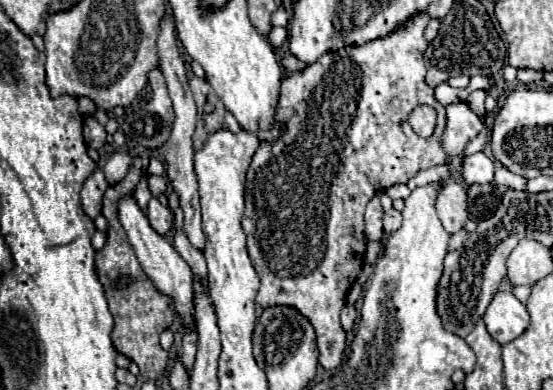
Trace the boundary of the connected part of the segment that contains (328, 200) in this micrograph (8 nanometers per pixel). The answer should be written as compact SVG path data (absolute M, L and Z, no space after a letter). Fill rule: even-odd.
M417 16L417 20L413 20L413 24L409 24L409 28L401 28L401 32L393 32L385 38L377 38L373 42L367 42L363 46L357 48L343 48L341 52L327 52L325 56L321 56L317 62L313 62L311 66L307 66L301 72L289 74L283 84L281 84L281 96L279 96L279 104L277 104L277 112L275 112L275 122L283 128L281 136L271 142L265 140L253 160L251 166L247 170L247 182L245 182L245 214L241 220L243 232L247 234L247 252L249 258L253 262L253 268L259 274L261 286L257 292L257 304L261 308L271 308L271 306L291 306L295 308L301 316L305 316L311 326L315 328L317 334L317 348L319 348L319 364L325 370L335 370L341 360L343 360L343 352L345 352L345 330L339 322L339 312L345 306L345 296L351 288L351 284L355 282L361 266L363 266L363 258L365 258L365 246L367 246L367 238L365 238L365 222L363 222L363 214L365 214L365 206L367 202L383 192L385 188L393 186L393 184L407 184L419 170L443 164L447 158L447 152L441 146L443 140L443 130L445 130L445 106L439 104L435 100L433 88L429 88L425 84L425 64L423 64L423 52L427 48L427 40L423 36L425 26L429 24L429 16ZM417 104L429 104L433 108L437 108L437 128L433 132L431 138L421 138L417 134L413 134L407 116L409 112L417 106Z

